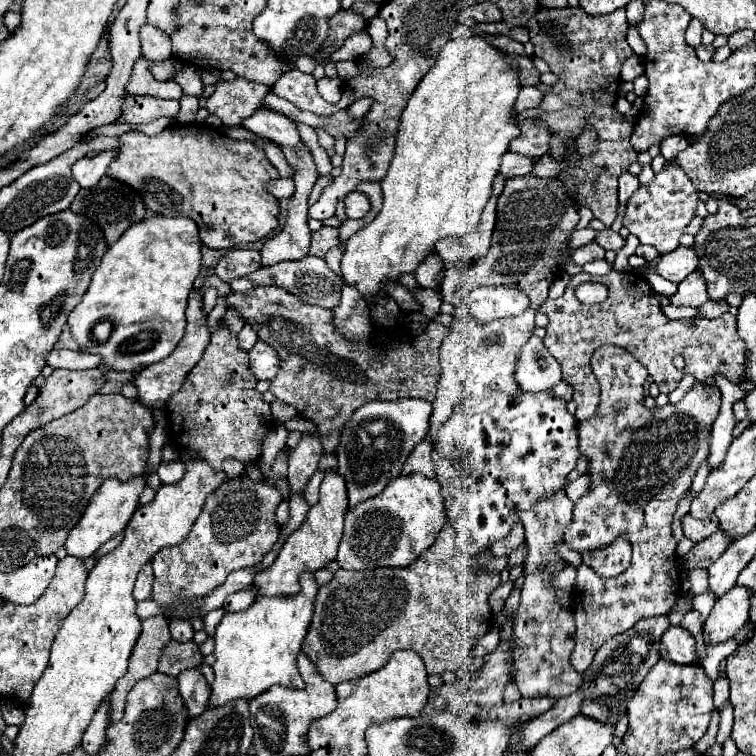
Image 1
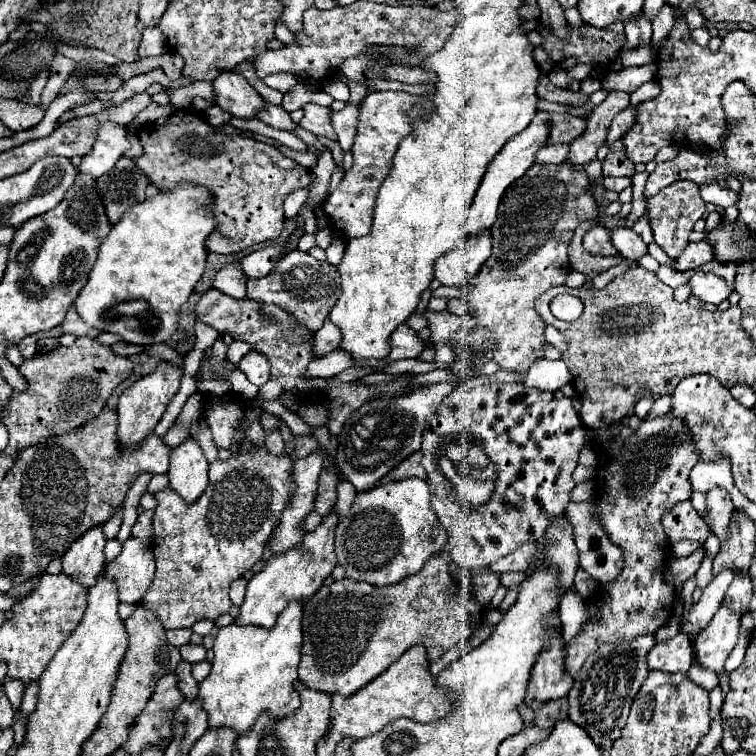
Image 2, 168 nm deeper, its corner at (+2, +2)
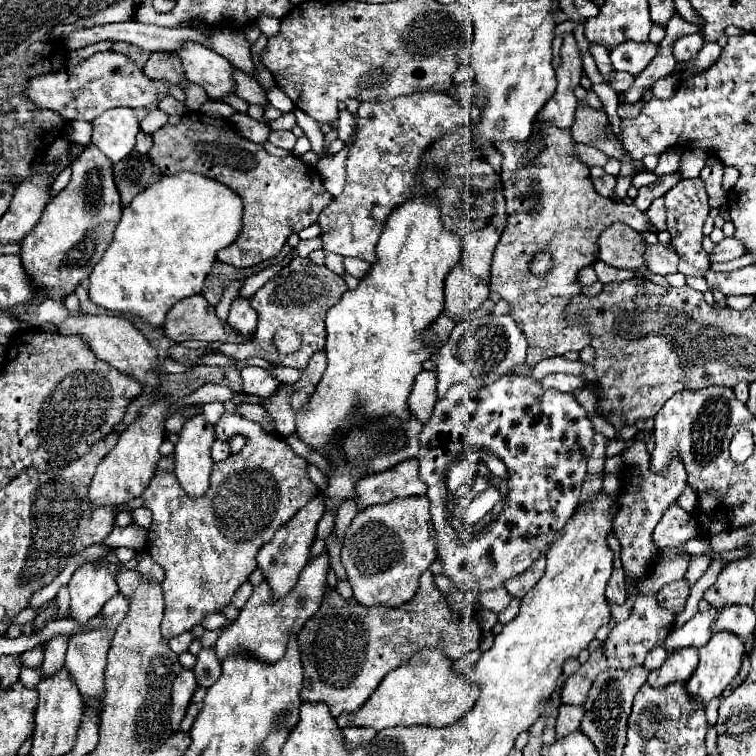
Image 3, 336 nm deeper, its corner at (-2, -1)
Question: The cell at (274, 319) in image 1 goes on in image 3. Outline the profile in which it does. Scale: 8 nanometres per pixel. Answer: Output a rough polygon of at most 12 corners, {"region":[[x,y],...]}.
{"region":[[191,295],[167,313],[165,337],[247,343],[221,323],[205,297]]}

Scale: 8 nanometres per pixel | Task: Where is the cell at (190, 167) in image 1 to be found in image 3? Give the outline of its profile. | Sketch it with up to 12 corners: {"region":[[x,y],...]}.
{"region":[[185,113],[155,131],[163,175],[239,193],[243,229],[219,261],[279,255],[333,201],[299,157],[269,155],[231,123]]}

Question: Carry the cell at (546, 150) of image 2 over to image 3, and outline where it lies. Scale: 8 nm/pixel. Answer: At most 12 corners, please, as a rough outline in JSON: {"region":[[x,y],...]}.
{"region":[[577,145],[575,155],[589,167],[603,167],[609,157],[591,145]]}

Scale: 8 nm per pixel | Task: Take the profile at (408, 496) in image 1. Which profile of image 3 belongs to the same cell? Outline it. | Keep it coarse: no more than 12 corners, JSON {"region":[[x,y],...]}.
{"region":[[427,497],[361,509],[341,561],[357,603],[399,607],[435,561]]}

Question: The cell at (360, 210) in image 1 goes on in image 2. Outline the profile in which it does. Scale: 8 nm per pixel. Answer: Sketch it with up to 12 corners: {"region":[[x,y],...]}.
{"region":[[371,92],[353,168],[325,200],[343,238],[371,230],[379,186],[411,132],[407,92]]}

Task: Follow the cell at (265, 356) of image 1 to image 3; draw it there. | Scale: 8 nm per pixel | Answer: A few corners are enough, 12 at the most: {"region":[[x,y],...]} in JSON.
{"region":[[243,367],[243,391],[261,399],[279,387],[261,367]]}

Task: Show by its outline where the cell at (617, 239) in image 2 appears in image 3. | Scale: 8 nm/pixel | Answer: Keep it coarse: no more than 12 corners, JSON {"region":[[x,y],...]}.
{"region":[[661,243],[647,245],[651,273],[673,275],[679,255]]}

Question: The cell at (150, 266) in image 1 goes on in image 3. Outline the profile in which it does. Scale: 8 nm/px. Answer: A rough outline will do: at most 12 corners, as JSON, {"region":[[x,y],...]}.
{"region":[[191,171],[123,209],[91,301],[157,327],[201,293],[243,201]]}

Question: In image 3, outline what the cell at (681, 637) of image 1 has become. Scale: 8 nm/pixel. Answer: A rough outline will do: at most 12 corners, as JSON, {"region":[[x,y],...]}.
{"region":[[697,649],[671,653],[649,673],[651,687],[685,683],[697,667]]}

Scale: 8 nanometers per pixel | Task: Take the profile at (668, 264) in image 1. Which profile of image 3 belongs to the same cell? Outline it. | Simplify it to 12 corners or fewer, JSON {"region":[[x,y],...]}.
{"region":[[729,237],[715,245],[709,255],[713,263],[733,261],[745,255],[739,239]]}

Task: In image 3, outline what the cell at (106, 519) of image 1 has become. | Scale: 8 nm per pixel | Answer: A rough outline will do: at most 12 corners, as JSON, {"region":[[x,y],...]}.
{"region":[[85,563],[69,583],[69,617],[81,629],[119,593],[123,565]]}

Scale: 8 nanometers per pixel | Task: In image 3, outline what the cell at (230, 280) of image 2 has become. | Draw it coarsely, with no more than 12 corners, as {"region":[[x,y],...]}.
{"region":[[235,299],[227,323],[241,337],[255,333],[255,309]]}

